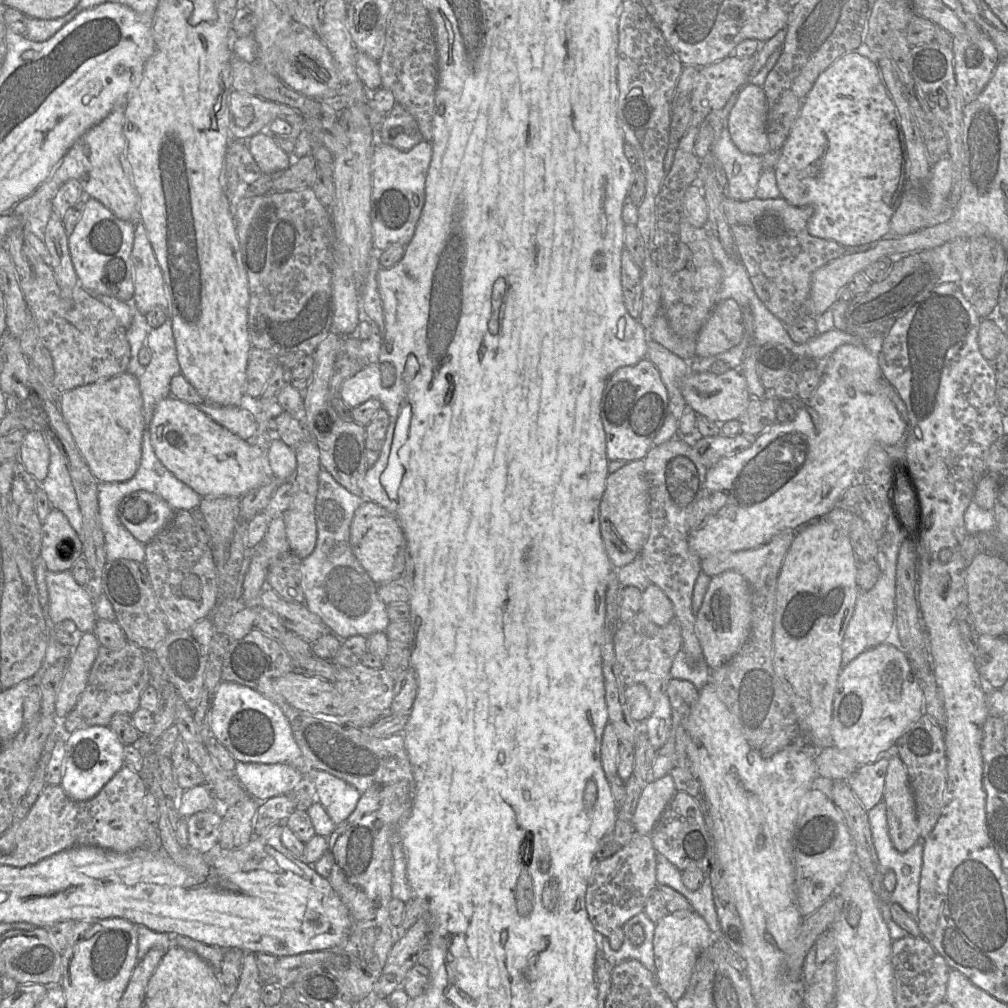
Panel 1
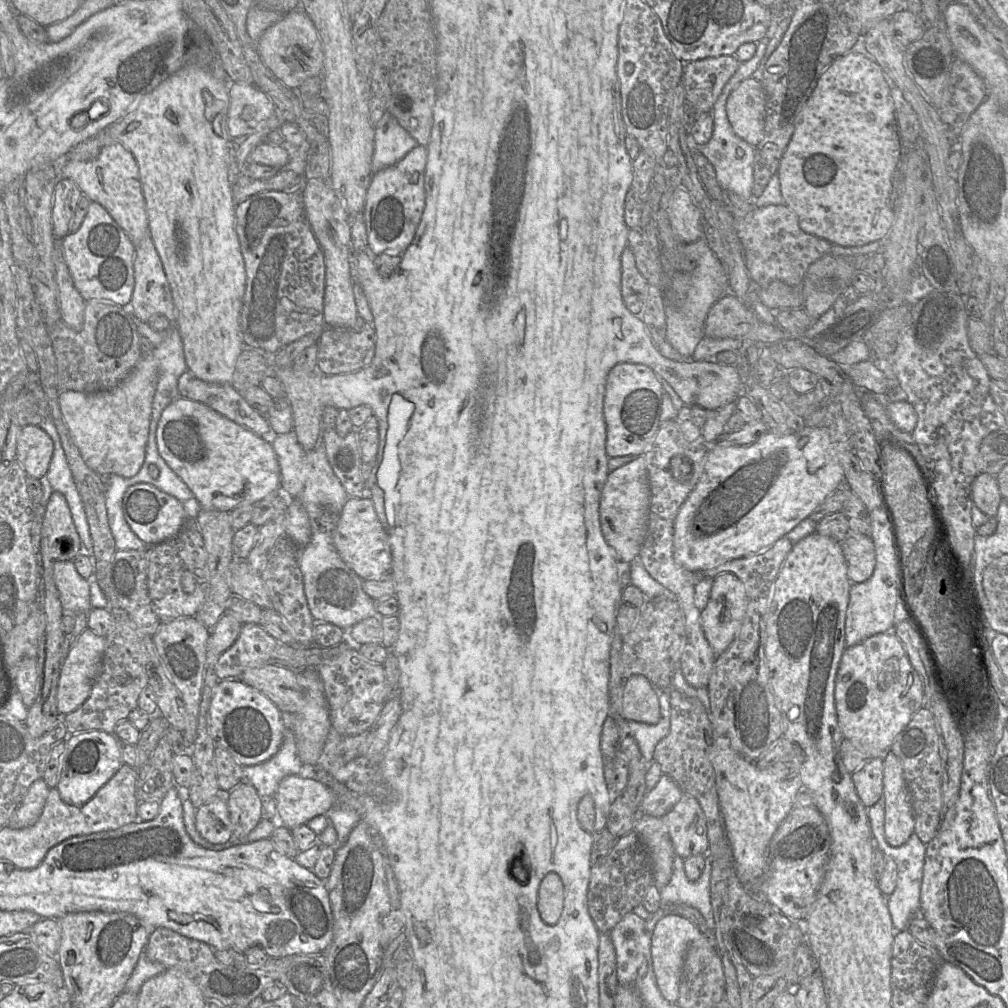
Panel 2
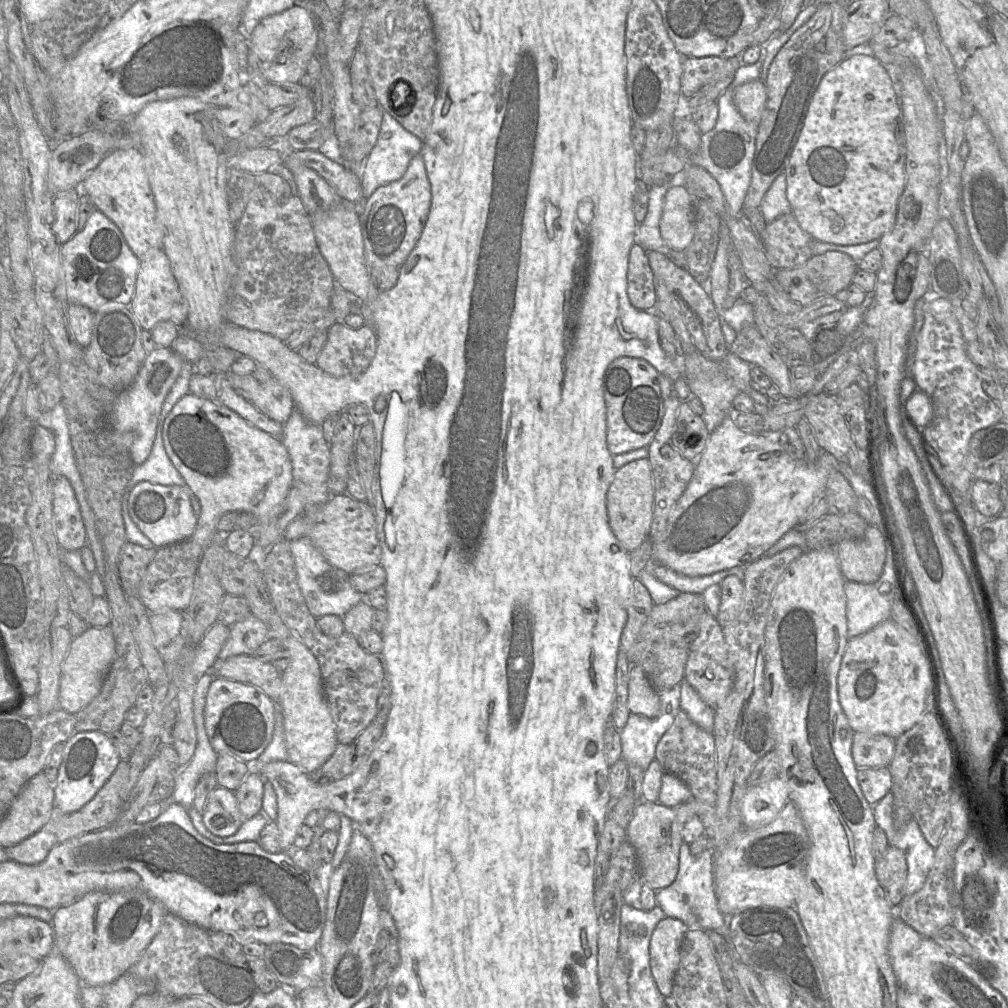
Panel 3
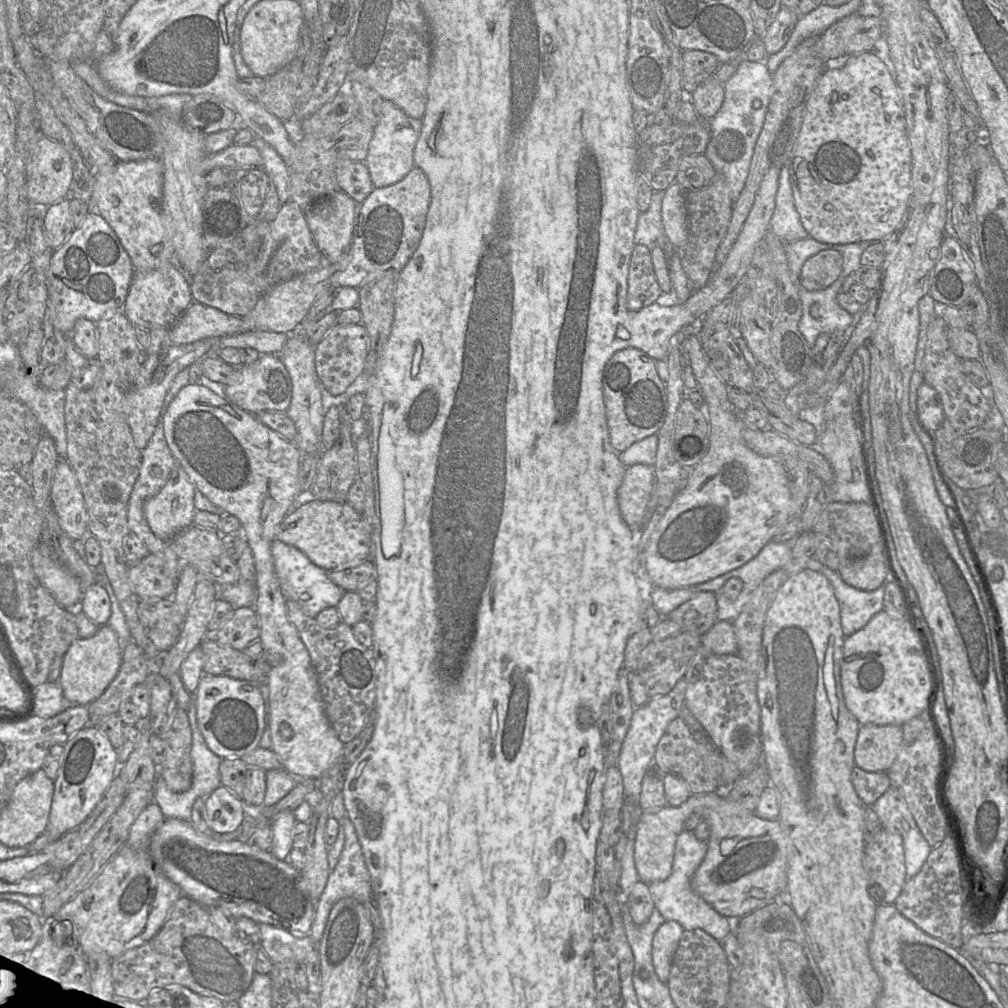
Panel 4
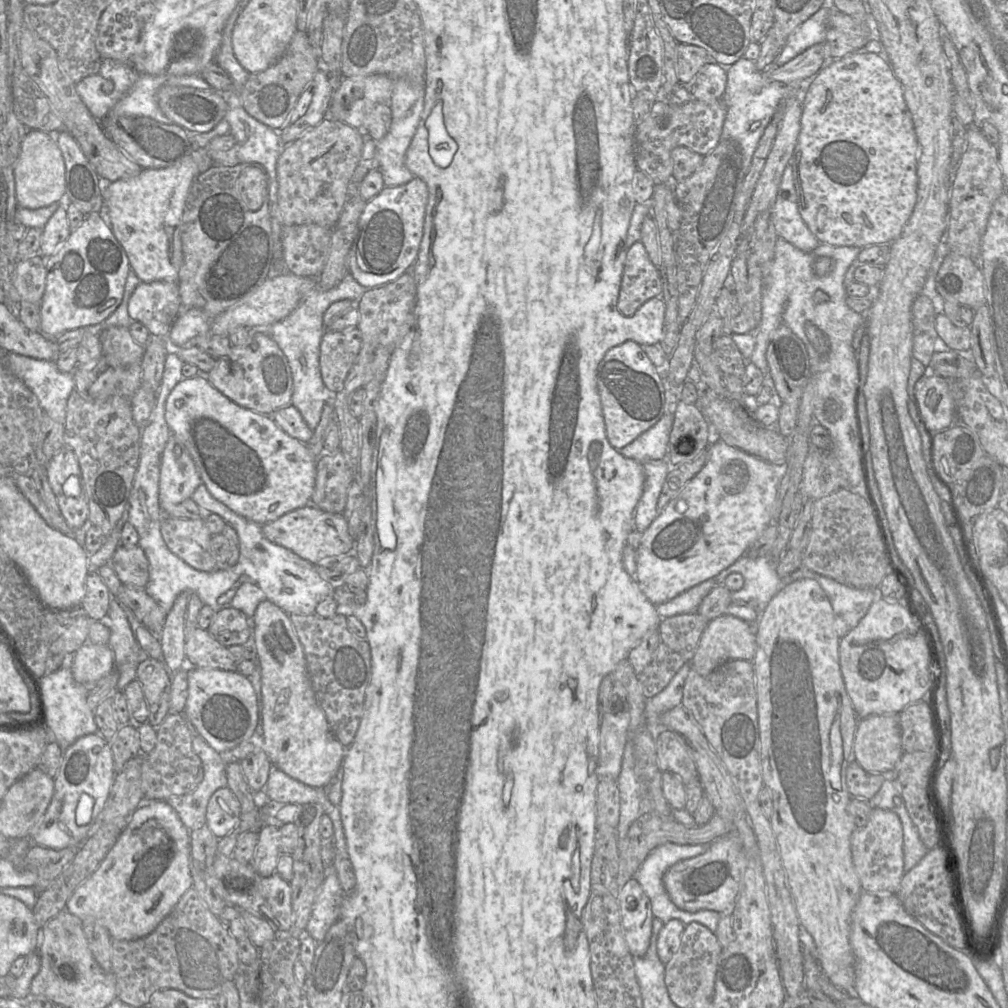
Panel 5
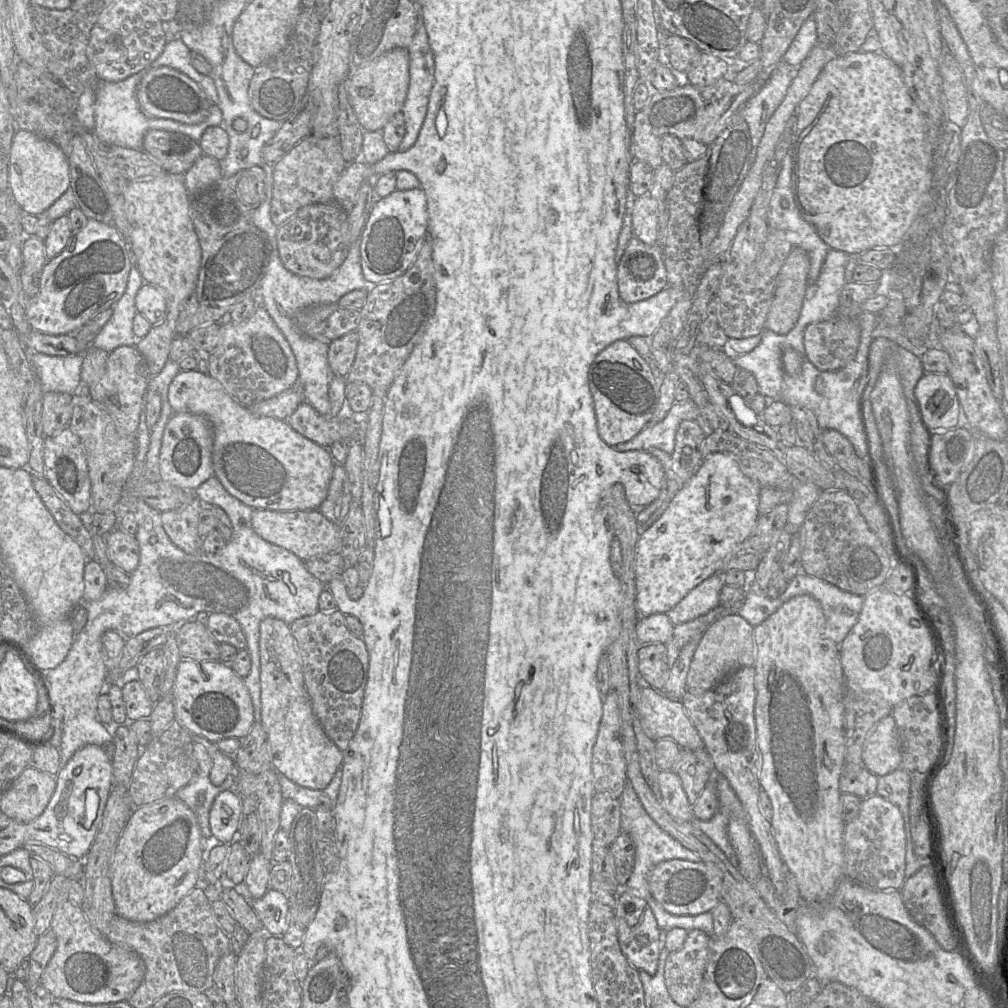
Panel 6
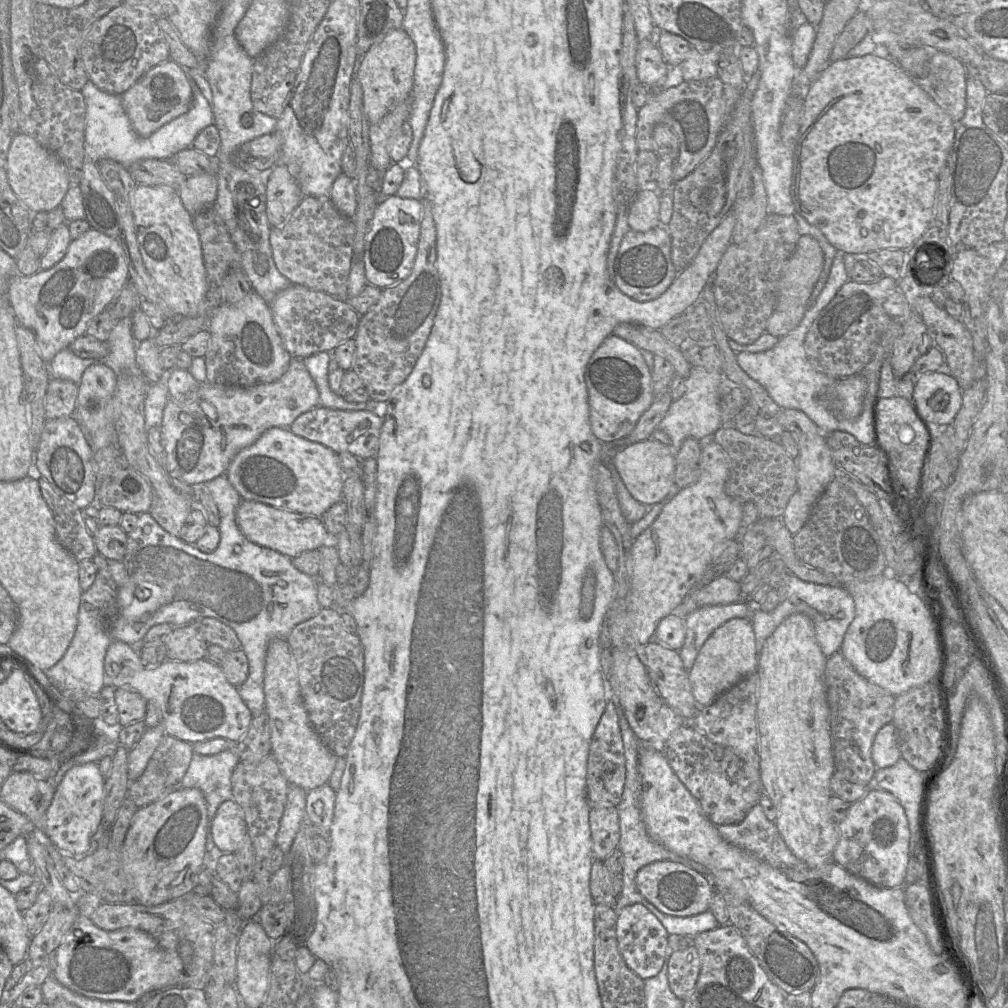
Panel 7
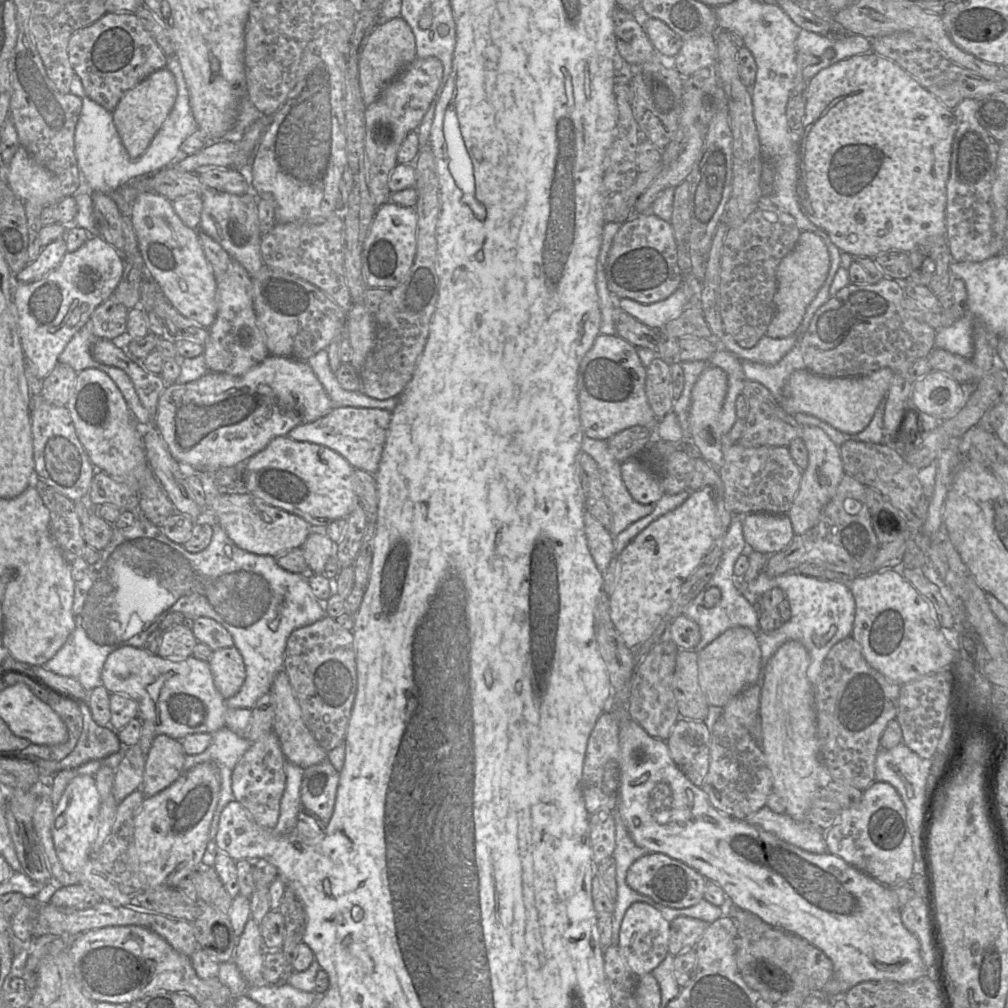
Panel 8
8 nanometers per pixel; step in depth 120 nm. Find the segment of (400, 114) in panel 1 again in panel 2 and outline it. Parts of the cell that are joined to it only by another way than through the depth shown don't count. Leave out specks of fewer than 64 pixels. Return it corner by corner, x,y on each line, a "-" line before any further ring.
385,111
375,128
373,175
398,163
417,145
418,142
399,125
396,118

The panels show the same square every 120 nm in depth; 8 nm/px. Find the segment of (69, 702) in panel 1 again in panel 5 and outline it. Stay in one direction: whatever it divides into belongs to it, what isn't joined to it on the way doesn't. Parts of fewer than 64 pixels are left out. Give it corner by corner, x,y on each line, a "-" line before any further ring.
83,643
71,656
71,672
74,679
87,687
96,684
115,668
114,653
107,644

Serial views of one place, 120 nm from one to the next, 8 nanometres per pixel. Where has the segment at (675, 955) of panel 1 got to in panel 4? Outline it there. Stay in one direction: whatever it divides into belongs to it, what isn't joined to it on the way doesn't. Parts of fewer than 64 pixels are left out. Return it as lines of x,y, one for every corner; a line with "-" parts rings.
665,920
656,930
652,940
652,963
657,977
668,982
669,974
684,928
676,921

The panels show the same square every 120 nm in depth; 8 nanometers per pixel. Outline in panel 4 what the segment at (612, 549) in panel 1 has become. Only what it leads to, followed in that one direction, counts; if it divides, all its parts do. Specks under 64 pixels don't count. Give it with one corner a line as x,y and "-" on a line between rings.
636,464
626,467
617,489
617,503
625,523
638,535
655,486
654,466

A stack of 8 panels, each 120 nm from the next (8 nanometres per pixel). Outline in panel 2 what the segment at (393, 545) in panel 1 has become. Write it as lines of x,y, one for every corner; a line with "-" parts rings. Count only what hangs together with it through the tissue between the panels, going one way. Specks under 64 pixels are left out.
348,498
342,508
333,542
343,561
362,580
379,580
391,572
392,553
388,533
380,522
371,499

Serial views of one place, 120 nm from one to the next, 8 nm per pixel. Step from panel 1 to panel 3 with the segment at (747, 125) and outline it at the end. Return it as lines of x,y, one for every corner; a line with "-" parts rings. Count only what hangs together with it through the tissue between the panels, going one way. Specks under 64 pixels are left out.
760,79
739,85
733,94
733,102
742,117
758,124
762,119
766,101
767,88

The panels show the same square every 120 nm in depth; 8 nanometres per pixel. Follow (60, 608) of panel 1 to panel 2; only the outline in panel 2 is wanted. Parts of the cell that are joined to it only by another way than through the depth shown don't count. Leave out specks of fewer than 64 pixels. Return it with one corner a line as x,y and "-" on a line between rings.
55,561
53,578
64,612
88,614
92,609
89,580
78,573
73,561

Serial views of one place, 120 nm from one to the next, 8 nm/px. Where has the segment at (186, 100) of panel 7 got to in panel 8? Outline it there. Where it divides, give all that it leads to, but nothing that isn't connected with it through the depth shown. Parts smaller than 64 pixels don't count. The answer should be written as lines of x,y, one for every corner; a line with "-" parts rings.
166,67
151,73
121,98
113,112
113,120
122,143
132,159
140,158
145,154
151,141
172,111
176,98
176,81

